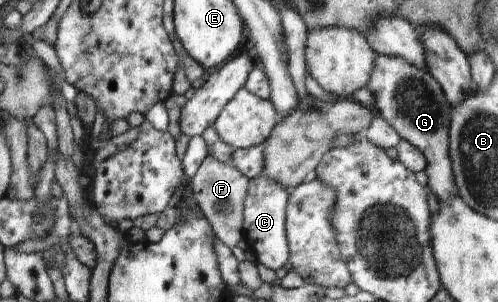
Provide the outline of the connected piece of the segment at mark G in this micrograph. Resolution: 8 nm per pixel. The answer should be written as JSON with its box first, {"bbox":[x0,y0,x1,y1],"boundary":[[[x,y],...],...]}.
{"bbox":[365,55,458,202],"boundary":[[[377,55],[374,70],[365,88],[373,93],[375,103],[372,108],[375,113],[385,118],[402,139],[424,154],[427,160],[425,173],[429,180],[428,189],[437,196],[439,202],[446,202],[452,196],[458,195],[452,174],[452,162],[448,156],[448,128],[452,105],[428,69],[416,68],[404,58]]]}

